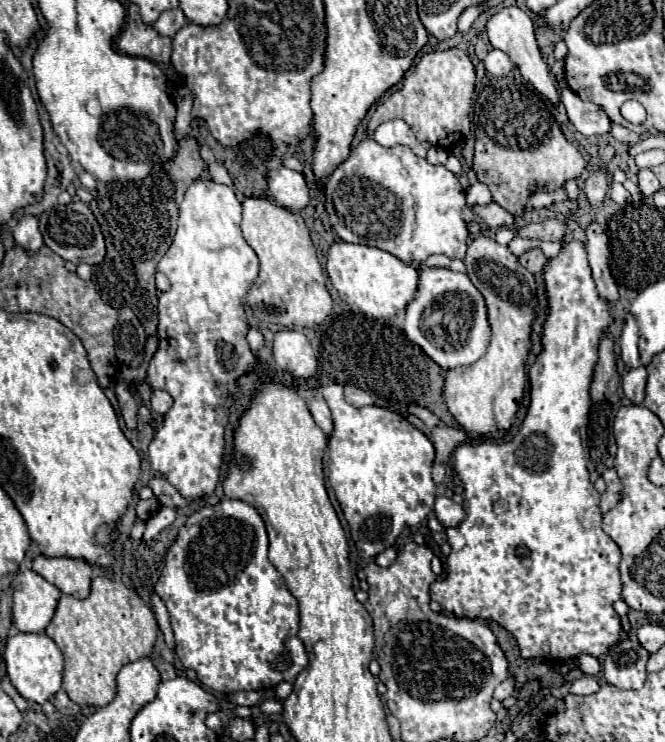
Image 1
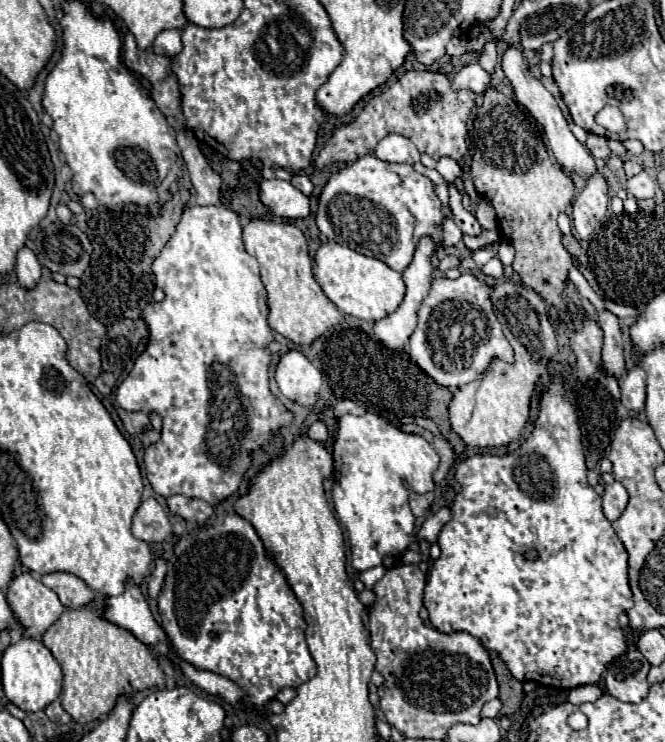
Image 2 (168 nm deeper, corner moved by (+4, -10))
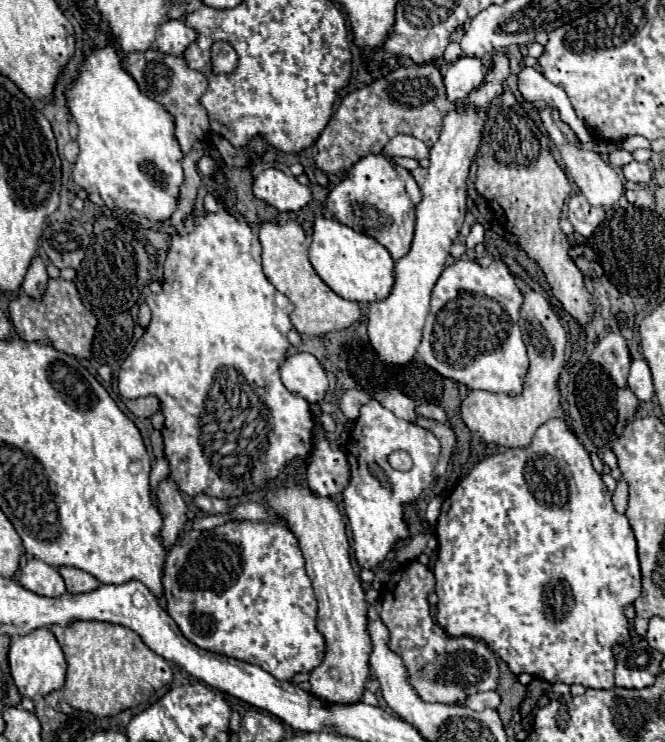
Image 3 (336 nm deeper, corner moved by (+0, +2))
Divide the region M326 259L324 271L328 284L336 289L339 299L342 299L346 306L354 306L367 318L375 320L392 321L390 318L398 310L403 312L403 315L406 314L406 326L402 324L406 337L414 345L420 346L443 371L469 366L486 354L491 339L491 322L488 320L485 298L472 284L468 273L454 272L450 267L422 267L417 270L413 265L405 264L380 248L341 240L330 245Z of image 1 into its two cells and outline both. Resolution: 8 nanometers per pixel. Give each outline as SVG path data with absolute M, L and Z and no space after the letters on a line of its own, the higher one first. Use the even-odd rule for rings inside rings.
M341 240L330 245L324 267L328 284L336 289L339 299L346 306L354 306L367 318L392 321L392 316L400 310L404 312L414 298L419 282L419 269L405 264L402 260L380 248L354 244Z
M422 267L414 298L404 309L406 337L436 362L443 371L469 366L486 354L491 339L484 296L472 284L468 273L454 272L450 267Z

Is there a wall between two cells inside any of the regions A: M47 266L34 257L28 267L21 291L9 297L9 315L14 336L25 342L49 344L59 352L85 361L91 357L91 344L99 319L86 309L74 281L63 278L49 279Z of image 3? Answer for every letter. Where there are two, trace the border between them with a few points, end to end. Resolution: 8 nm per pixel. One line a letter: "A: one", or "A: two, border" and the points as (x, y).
A: two, border (49, 279), (44, 288), (43, 295), (39, 299), (33, 299), (24, 291), (21, 291)

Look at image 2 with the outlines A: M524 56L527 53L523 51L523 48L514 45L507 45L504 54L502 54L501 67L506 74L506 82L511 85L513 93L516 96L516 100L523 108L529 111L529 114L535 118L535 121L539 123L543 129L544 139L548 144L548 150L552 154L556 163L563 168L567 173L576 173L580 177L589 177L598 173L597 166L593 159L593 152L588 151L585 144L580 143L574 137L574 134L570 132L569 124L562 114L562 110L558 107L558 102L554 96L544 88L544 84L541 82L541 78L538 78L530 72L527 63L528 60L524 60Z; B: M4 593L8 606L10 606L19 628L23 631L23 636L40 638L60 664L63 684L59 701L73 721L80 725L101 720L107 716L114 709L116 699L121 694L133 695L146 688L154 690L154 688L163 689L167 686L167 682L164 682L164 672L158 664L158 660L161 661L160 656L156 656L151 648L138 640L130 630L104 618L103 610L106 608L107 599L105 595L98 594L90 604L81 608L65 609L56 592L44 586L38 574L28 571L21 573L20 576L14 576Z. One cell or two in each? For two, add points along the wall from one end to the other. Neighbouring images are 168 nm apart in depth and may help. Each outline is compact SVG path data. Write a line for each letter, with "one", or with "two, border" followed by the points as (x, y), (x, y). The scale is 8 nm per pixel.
A: one
B: two, border (65, 609), (52, 624), (40, 638)

